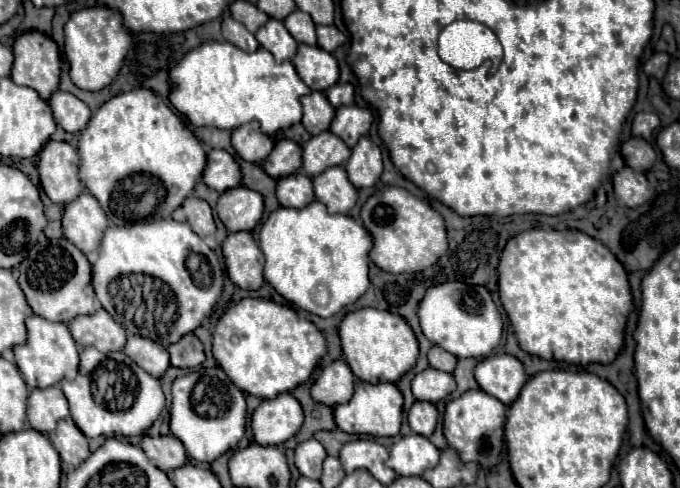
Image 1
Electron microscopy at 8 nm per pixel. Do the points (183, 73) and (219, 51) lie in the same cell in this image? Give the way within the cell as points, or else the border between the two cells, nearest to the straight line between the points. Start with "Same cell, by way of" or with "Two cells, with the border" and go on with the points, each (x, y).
Same cell, by way of (217, 65)

